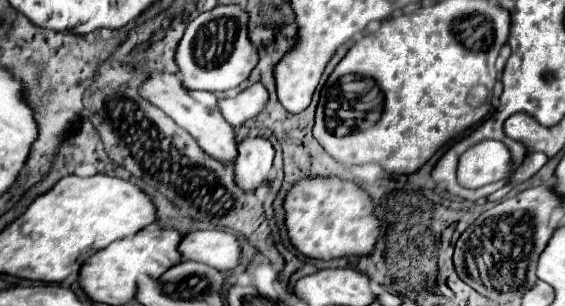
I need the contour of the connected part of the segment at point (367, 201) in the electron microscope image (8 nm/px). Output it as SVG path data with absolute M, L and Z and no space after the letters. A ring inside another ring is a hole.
M338 177L302 179L286 193L284 213L290 243L310 259L330 261L372 255L380 237L380 221L374 215L372 197L354 181Z

